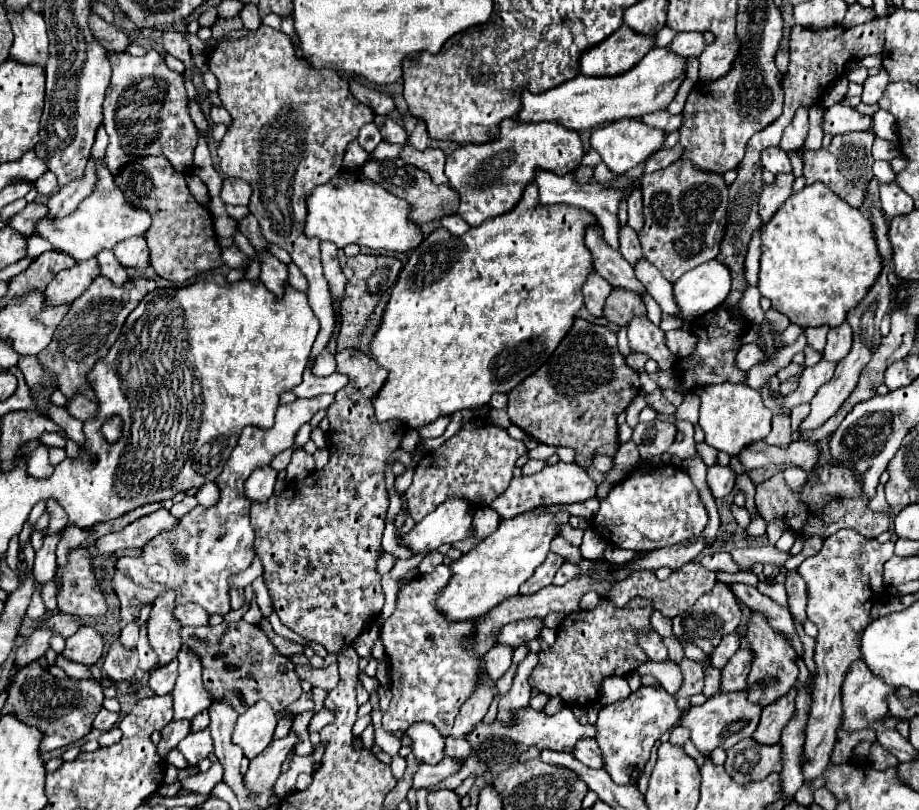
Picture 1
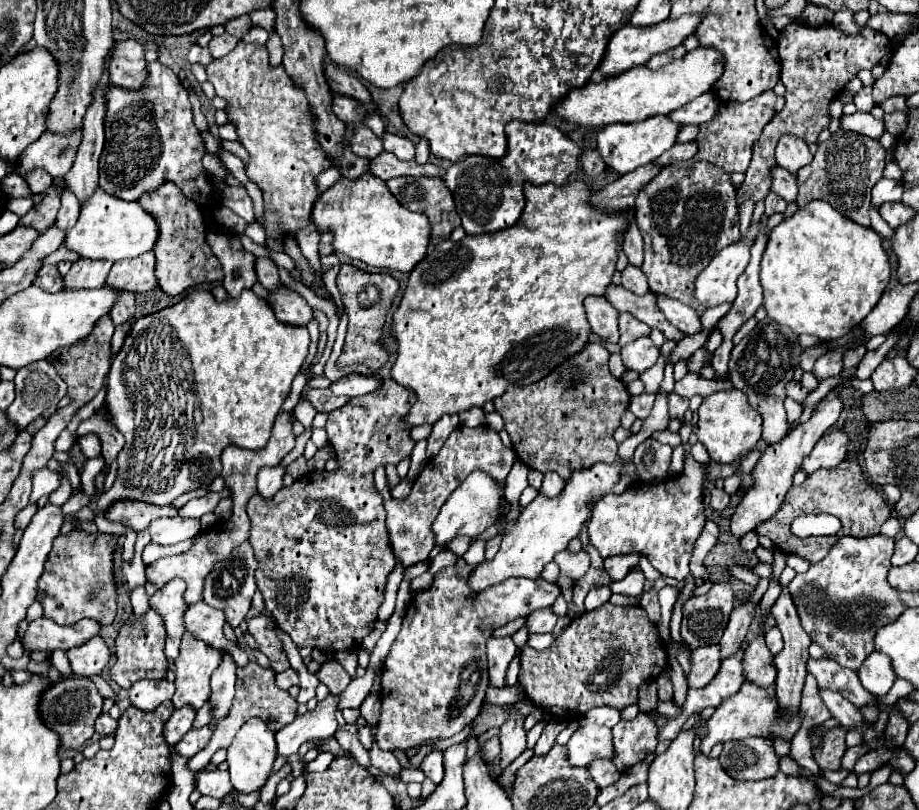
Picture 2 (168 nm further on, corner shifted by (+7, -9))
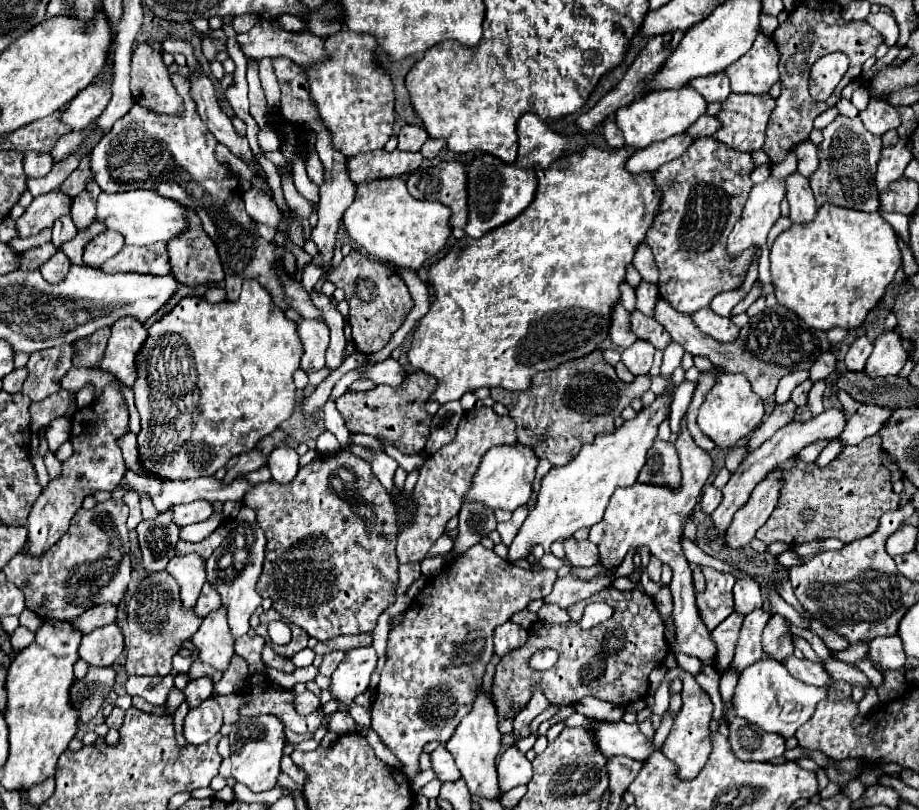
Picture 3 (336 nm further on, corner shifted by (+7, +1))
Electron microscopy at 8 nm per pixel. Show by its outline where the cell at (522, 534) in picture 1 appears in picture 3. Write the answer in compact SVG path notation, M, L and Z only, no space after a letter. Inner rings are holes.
M657 397L651 407L637 413L635 419L625 421L623 427L613 433L597 435L593 443L583 445L583 449L573 457L571 463L563 467L553 467L543 479L537 493L537 503L529 511L525 523L521 525L517 537L509 545L507 561L527 559L535 545L543 545L545 553L551 543L559 539L569 539L577 529L591 527L603 519L603 511L617 487L629 487L637 481L641 467L645 465L645 453L657 437L659 423L669 411L667 397Z

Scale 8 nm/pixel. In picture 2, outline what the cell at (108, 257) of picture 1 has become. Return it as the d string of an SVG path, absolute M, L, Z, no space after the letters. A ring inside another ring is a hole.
M119 291L123 295L123 299L119 299L119 303L115 303L115 311L111 311L111 319L115 323L115 327L119 325L133 325L135 321L135 295L127 293L127 291Z

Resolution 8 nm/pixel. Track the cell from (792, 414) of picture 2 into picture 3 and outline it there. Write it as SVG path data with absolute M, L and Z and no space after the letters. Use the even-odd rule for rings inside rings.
M785 401L785 403L777 403L773 413L759 425L759 429L755 429L755 433L751 435L747 447L749 447L749 453L759 447L763 441L767 441L777 429L781 429L785 423L791 423L793 421L793 413L795 413L795 403L793 401Z

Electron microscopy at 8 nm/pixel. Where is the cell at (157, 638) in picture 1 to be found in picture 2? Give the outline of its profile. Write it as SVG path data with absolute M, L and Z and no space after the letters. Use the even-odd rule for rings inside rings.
M175 577L171 579L171 583L163 585L151 599L151 607L155 607L155 611L161 611L163 619L165 619L165 627L167 627L167 645L165 645L165 655L167 659L175 659L175 655L179 653L179 643L181 637L185 633L185 623L183 623L183 615L187 611L187 603L185 603L185 581Z

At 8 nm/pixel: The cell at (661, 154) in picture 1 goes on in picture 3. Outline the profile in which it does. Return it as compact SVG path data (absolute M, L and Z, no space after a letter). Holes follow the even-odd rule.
M703 115L703 117L699 117L687 131L685 131L685 135L689 135L689 137L693 137L693 139L699 139L699 137L709 137L709 135L713 135L717 129L719 129L719 121L715 119L715 117L709 117L709 115Z

